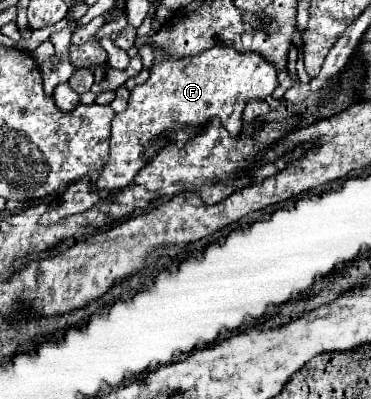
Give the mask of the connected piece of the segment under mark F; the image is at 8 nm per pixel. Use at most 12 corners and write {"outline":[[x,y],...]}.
{"outline":[[224,46],[158,52],[112,120],[98,190],[126,188],[214,116],[240,136],[276,68]]}

